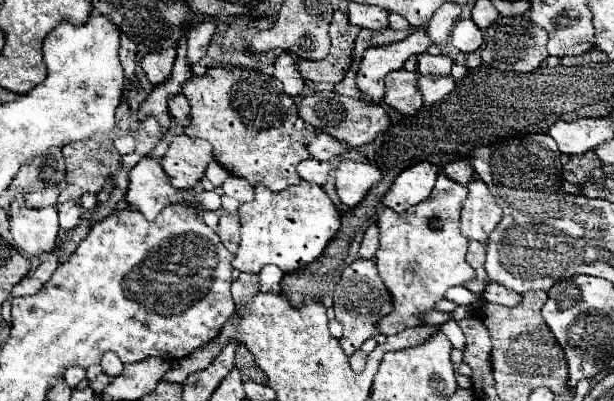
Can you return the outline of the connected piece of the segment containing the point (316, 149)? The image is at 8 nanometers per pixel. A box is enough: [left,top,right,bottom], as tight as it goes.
[309,133,349,161]

